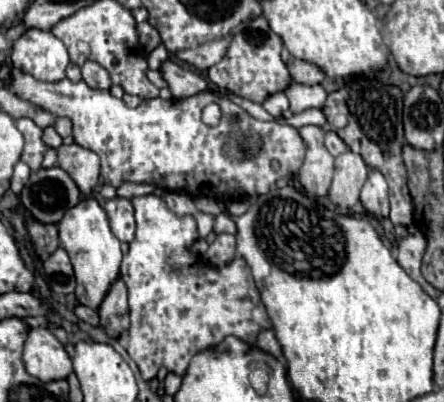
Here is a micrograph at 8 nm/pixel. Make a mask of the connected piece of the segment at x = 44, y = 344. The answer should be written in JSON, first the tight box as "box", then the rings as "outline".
{"box":[22,328,72,382],"outline":[[[34,328],[28,332],[22,360],[26,372],[42,382],[66,380],[72,372],[70,356],[48,328]]]}

